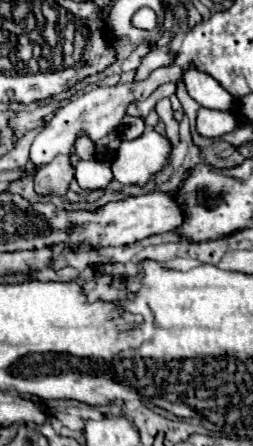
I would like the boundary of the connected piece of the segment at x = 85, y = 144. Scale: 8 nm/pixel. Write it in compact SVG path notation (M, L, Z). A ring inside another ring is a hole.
M80 134L76 138L76 144L74 144L74 152L78 154L78 158L94 158L94 142L90 140L88 134Z

